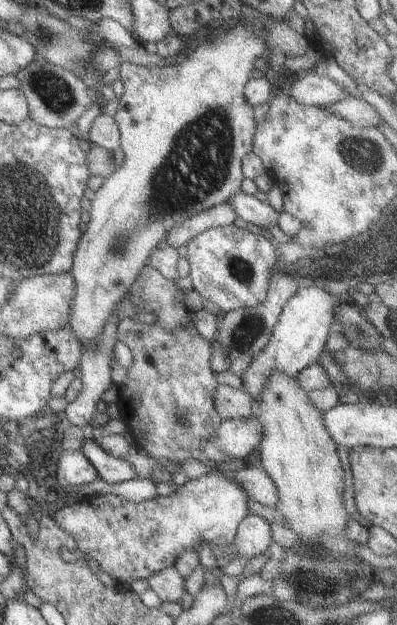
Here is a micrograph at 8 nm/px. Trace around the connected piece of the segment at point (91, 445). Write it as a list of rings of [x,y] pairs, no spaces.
[[[93,438],[85,440],[79,450],[93,465],[98,477],[107,483],[116,484],[134,477],[133,468],[126,458],[110,456]]]

